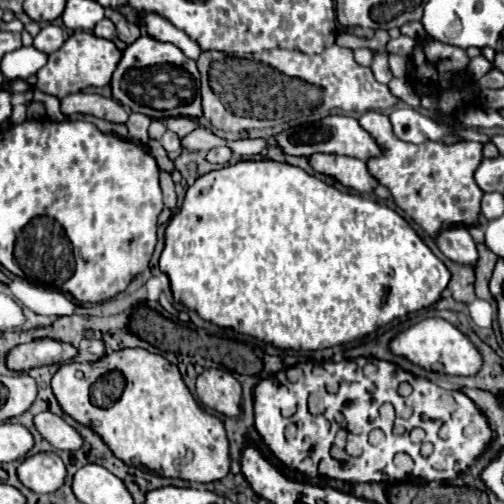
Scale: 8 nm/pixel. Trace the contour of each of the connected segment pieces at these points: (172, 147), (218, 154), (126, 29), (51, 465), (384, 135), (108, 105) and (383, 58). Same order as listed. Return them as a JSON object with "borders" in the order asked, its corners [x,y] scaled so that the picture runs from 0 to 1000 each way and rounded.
{"borders":[[[[329,260],[329,264],[321,268],[317,284],[321,284],[321,292],[325,292],[329,300],[357,300],[357,296],[361,296],[361,292],[357,292],[357,272],[353,272],[353,268],[341,268],[341,260]]],[[[429,292],[429,296],[421,296],[421,300],[409,308],[409,315],[413,315],[417,323],[448,327],[448,323],[456,323],[456,315],[460,315],[460,296],[456,296],[456,292]]],[[[218,26],[218,42],[222,42],[222,46],[226,46],[226,54],[230,54],[230,69],[234,69],[234,77],[238,77],[238,81],[246,81],[250,89],[266,85],[266,81],[282,69],[274,50],[254,46],[254,42],[250,42],[242,30],[234,30],[234,26]]],[[[71,899],[44,915],[36,946],[67,978],[107,978],[127,962],[131,923],[111,899]]],[[[730,220],[710,236],[714,252],[738,268],[738,276],[754,288],[758,304],[726,319],[734,347],[762,367],[782,403],[817,431],[857,474],[869,474],[877,446],[921,446],[937,450],[952,431],[952,395],[956,379],[940,359],[940,339],[952,331],[956,284],[944,280],[913,280],[901,288],[877,288],[869,280],[849,284],[802,284],[778,268],[778,248],[770,232],[746,220]]],[[[147,185],[147,188],[131,188],[123,200],[123,224],[127,228],[143,228],[143,224],[159,224],[159,228],[183,228],[183,232],[198,232],[222,244],[250,244],[254,240],[254,220],[230,204],[226,196],[190,188],[190,185]]],[[[762,97],[742,105],[742,121],[738,121],[734,137],[738,137],[750,165],[770,165],[778,157],[778,145],[770,137],[770,105]]]]}

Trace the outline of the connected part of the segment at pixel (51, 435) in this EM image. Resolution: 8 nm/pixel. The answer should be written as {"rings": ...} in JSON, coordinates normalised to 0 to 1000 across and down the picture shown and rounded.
{"rings":[[[91,815],[91,819],[75,819],[67,827],[71,851],[79,855],[79,863],[107,887],[107,891],[131,891],[131,895],[155,895],[167,883],[167,871],[159,867],[159,859],[135,843],[123,827]]]}

